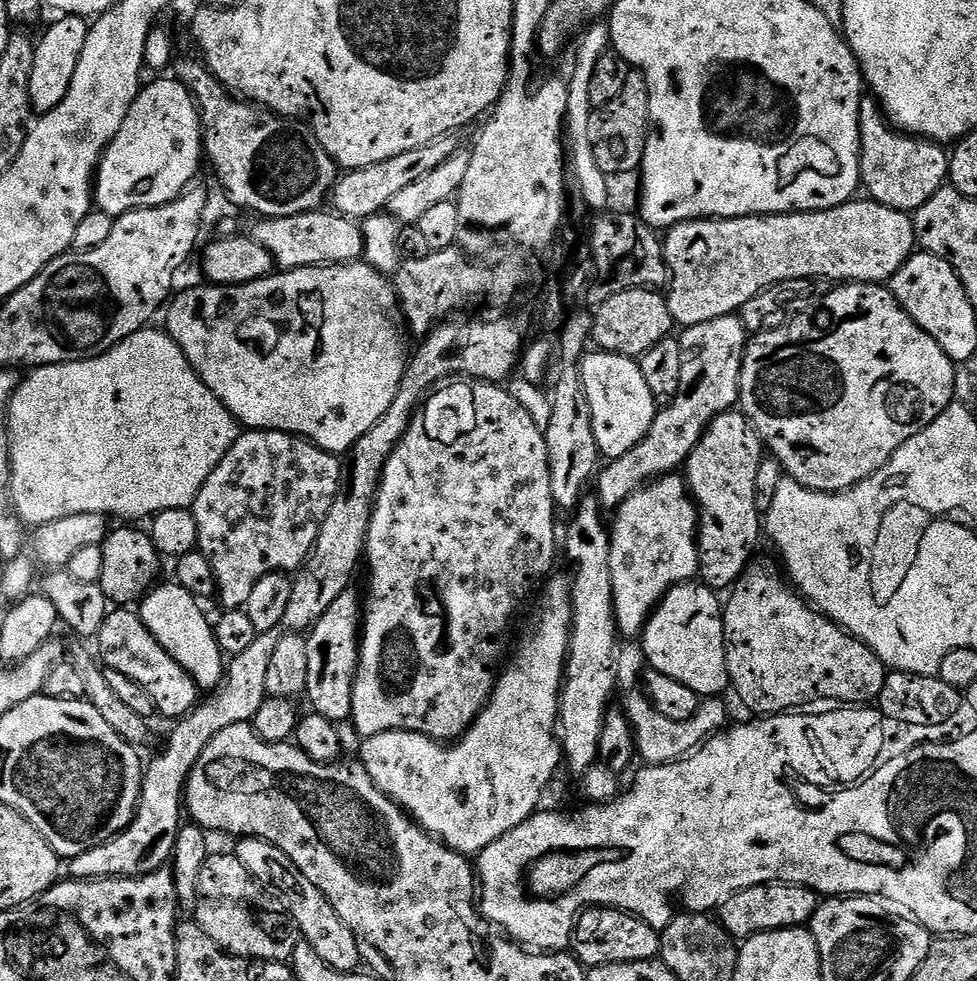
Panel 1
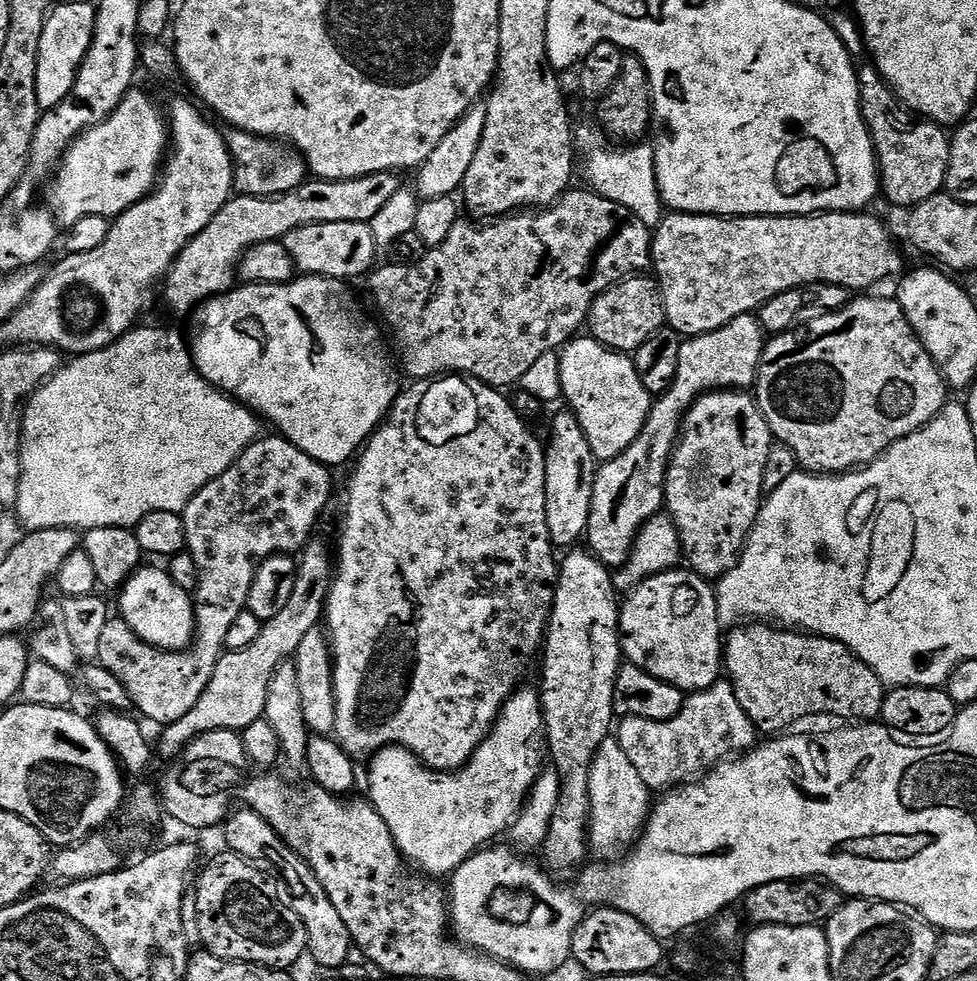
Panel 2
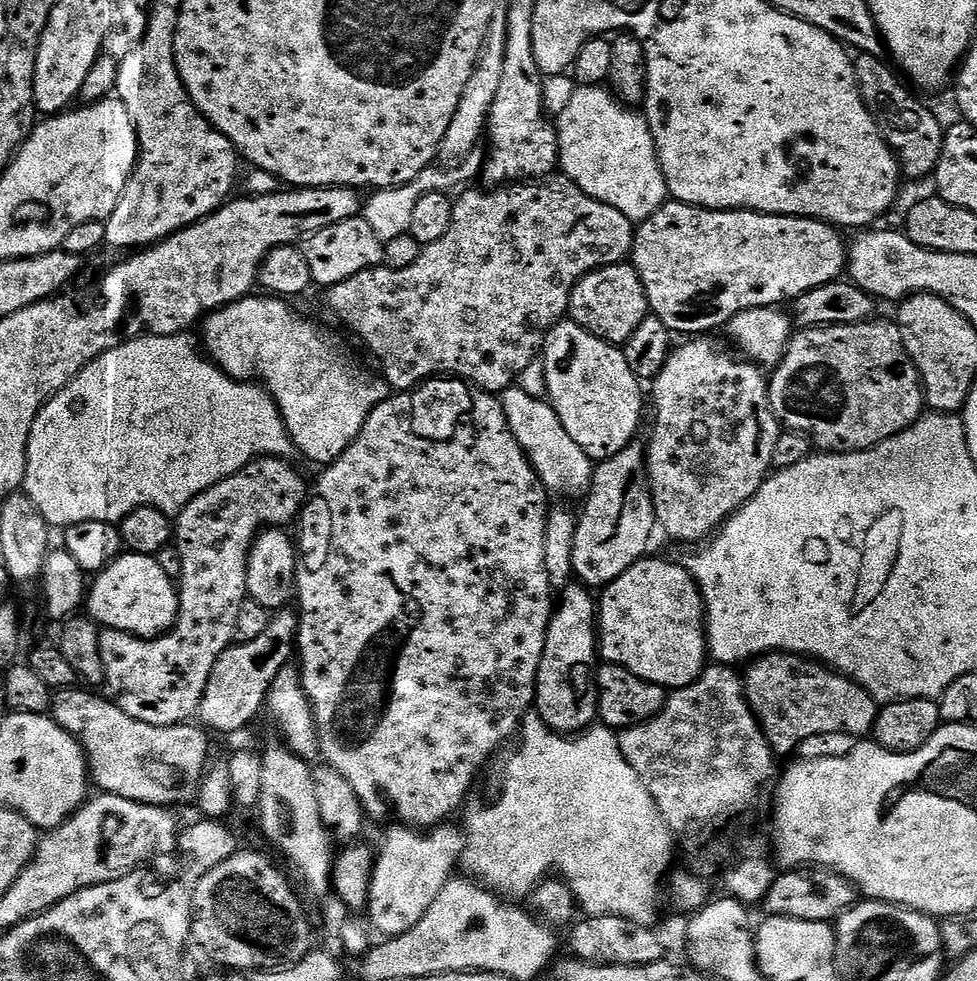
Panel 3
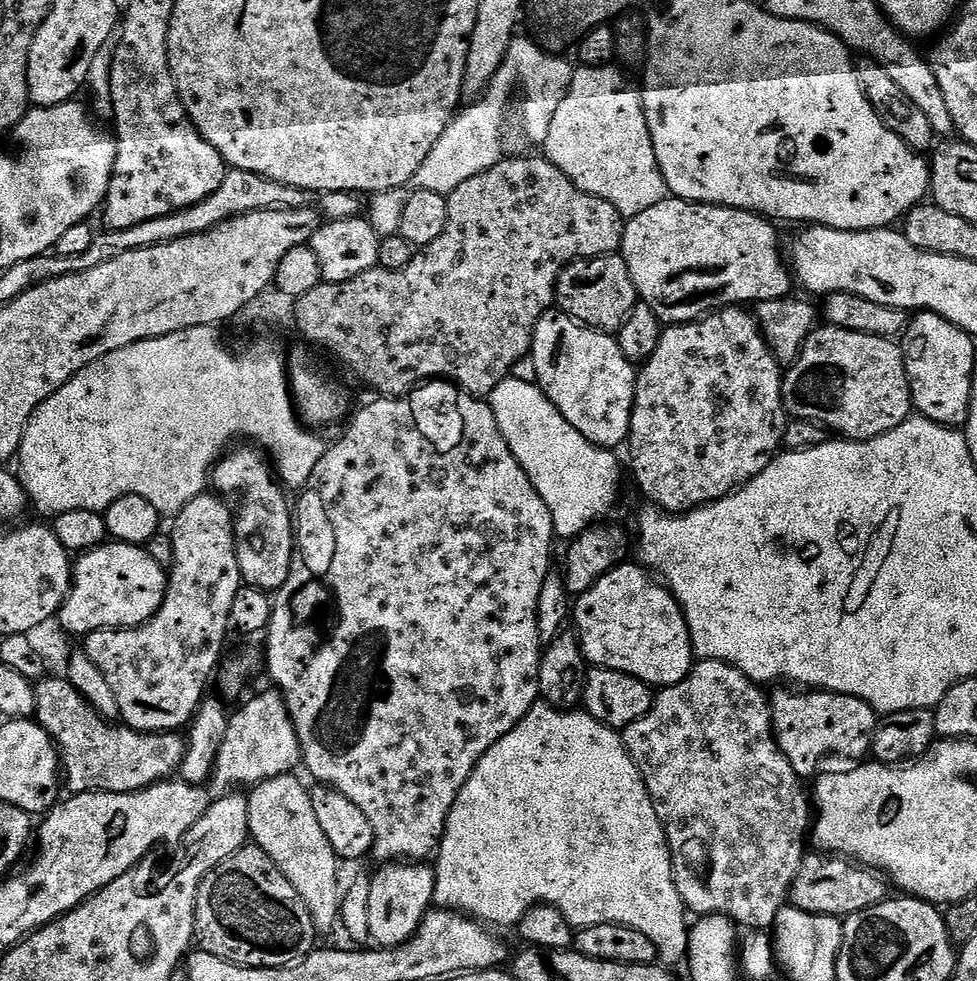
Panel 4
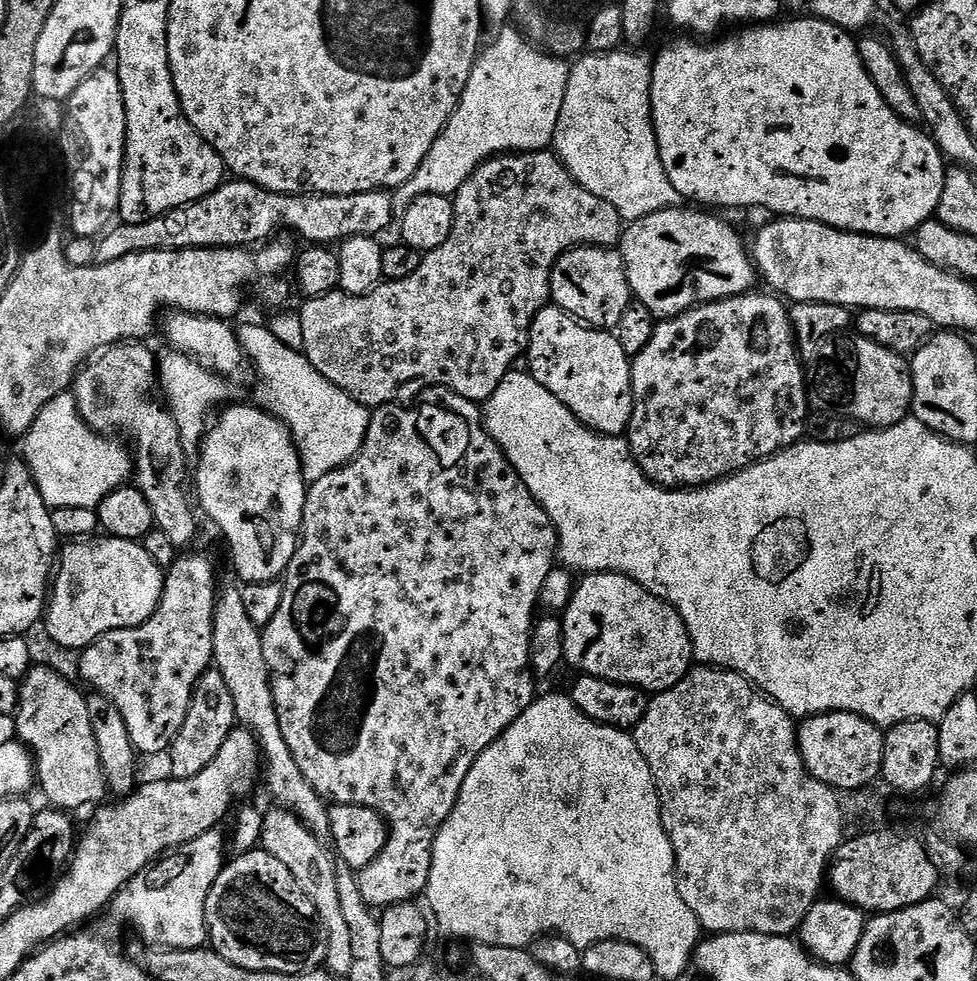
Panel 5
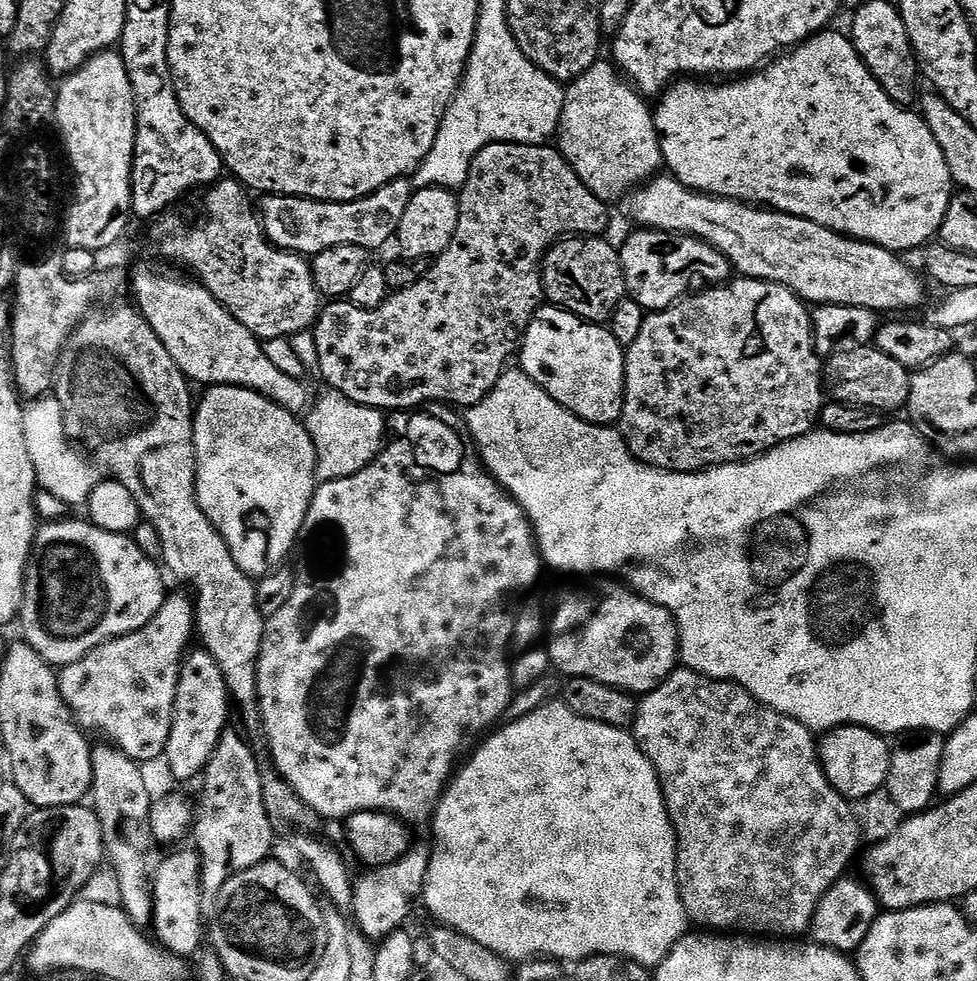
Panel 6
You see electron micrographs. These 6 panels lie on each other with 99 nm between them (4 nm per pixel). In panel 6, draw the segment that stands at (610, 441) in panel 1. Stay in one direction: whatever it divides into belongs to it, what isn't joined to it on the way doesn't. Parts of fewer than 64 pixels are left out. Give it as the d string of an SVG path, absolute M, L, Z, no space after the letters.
M542 306L524 332L518 349L519 367L534 378L554 398L554 402L570 410L578 418L591 424L612 426L617 423L624 409L624 354L625 345L618 343L614 334L604 324L594 324L568 312L565 308Z

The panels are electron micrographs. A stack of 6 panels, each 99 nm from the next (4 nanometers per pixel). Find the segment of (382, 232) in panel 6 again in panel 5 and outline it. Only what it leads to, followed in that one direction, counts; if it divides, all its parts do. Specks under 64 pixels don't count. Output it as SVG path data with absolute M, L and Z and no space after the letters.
M232 178L213 190L206 198L170 210L158 218L150 218L150 222L142 222L141 224L121 223L120 228L113 227L96 245L96 263L109 264L118 258L126 258L135 252L161 252L162 250L182 250L183 248L259 246L273 239L279 233L276 232L279 228L289 228L290 231L297 232L302 239L308 240L304 242L309 245L332 246L337 242L349 240L355 236L379 237L380 232L386 231L391 224L393 227L396 215L392 192L388 190L346 194L345 196L289 194L287 192L271 192L249 180Z

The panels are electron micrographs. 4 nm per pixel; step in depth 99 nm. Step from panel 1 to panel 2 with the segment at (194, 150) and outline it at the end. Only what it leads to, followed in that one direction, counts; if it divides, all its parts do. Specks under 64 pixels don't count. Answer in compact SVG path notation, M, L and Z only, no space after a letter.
M144 92L126 93L106 122L83 132L64 151L64 157L46 184L48 211L60 226L87 216L122 215L156 187L169 144L170 129L162 108Z

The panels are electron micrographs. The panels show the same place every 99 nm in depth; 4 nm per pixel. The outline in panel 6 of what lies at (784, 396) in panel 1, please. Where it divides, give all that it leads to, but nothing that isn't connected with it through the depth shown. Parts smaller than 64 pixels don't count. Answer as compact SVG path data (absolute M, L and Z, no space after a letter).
M874 346L839 349L827 357L824 364L824 383L832 400L870 406L889 414L907 405L911 381L909 369L904 368L902 362L894 362L890 354L882 354L882 350Z

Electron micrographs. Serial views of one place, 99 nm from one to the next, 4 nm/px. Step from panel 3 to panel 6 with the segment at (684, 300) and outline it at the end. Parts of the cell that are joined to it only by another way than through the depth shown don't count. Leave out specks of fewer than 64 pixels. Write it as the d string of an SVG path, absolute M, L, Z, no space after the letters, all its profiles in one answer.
M641 227L640 232L632 232L619 245L620 261L624 271L624 287L627 295L638 301L648 312L660 312L664 308L683 300L690 290L697 286L715 286L725 283L733 275L732 263L714 246L697 236L684 236L679 232L663 232L658 228Z

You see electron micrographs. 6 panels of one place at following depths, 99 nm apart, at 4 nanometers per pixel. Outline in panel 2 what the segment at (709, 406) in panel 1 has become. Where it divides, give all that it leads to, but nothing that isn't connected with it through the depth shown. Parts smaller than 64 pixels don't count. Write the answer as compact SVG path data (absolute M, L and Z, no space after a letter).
M749 314L734 318L726 326L701 336L685 339L678 350L678 374L674 374L674 382L664 393L655 397L652 409L634 442L618 454L618 458L603 461L597 467L593 478L593 501L590 502L589 522L586 533L586 547L598 557L602 563L616 570L625 564L628 555L636 541L640 528L649 518L657 515L665 507L664 482L668 473L668 459L676 448L676 441L680 438L680 425L684 422L684 415L692 409L692 404L700 396L708 392L721 390L748 390L756 383L758 366L764 353L766 333L760 326L759 319Z

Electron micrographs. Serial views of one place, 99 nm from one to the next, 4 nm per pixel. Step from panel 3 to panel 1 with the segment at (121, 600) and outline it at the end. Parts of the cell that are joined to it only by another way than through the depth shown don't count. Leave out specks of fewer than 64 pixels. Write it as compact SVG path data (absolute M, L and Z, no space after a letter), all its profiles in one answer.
M160 582L139 601L138 615L162 650L166 650L166 654L170 654L170 658L174 658L174 662L182 665L194 678L197 689L214 690L224 681L226 657L216 641L213 621L210 616L208 620L207 614L200 608L203 608L201 601L186 594L180 584Z

